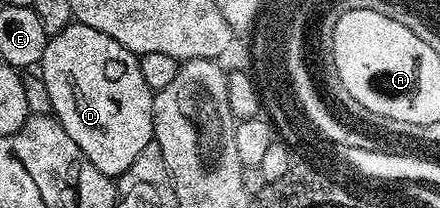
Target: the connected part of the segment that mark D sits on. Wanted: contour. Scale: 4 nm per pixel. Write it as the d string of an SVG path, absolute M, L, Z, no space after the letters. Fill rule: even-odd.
M73 22L65 26L55 36L48 39L45 54L37 65L38 75L45 82L45 90L49 90L51 110L60 126L81 146L83 153L101 170L101 174L117 178L153 142L155 127L153 126L153 89L141 75L139 56L130 52L121 42L109 38L109 34L101 34L101 30L93 30L93 26Z

